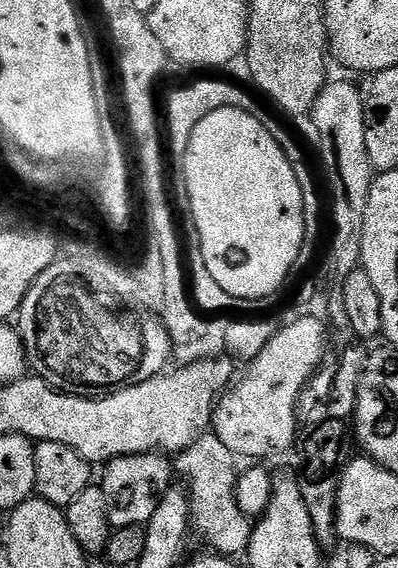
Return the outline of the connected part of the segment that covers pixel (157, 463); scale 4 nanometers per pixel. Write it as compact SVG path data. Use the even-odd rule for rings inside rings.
M163 452L139 453L129 457L119 457L107 462L100 479L103 491L104 510L107 512L109 526L121 529L124 526L143 526L154 515L161 501L161 495L171 488L174 478L173 462Z

